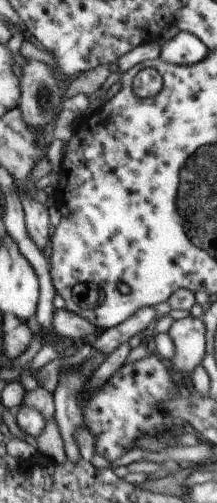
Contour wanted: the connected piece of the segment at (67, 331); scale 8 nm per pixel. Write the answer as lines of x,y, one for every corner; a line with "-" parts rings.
66,308
53,309
50,325
56,334
72,339
74,342
82,343
83,338
89,333
98,333
98,329
86,318
72,313

